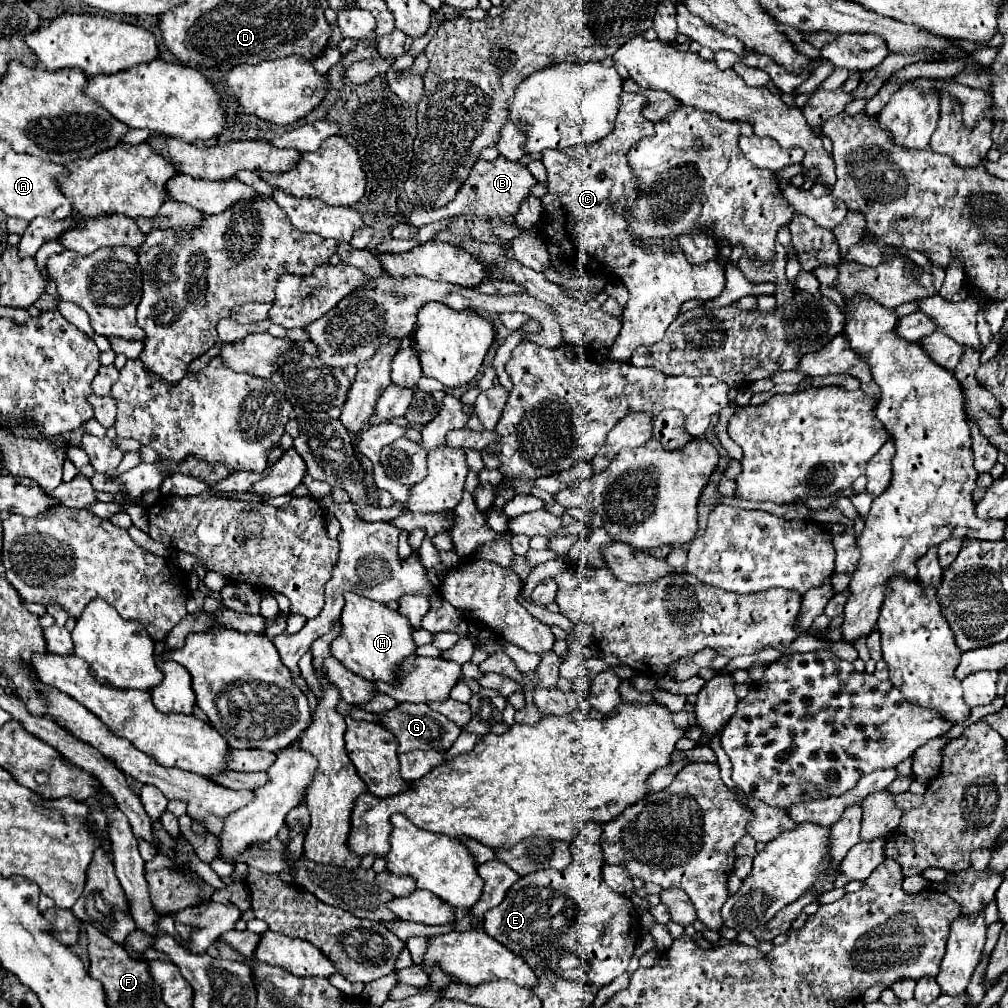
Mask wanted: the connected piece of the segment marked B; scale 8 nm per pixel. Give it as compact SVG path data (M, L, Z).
M497 157L493 161L477 161L467 177L467 181L463 183L463 187L459 189L457 197L453 201L449 201L445 207L441 209L413 209L409 223L415 227L433 223L433 221L443 221L455 215L475 215L475 217L483 217L483 219L503 219L503 217L515 217L521 203L531 195L531 187L537 185L537 179L527 171L527 167L507 161L503 157Z

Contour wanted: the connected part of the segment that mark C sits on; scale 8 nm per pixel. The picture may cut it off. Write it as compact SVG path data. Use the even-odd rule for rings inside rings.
M625 93L625 95L621 95L621 105L619 105L615 129L605 139L599 139L597 143L589 143L589 145L577 145L577 147L567 149L567 151L543 151L541 153L543 155L541 161L547 169L549 193L541 199L543 207L545 207L545 219L541 221L539 229L545 233L547 241L561 245L562 253L567 256L565 260L569 266L581 271L587 268L594 275L604 278L613 275L613 277L621 279L621 283L629 289L631 297L623 309L623 329L617 337L617 343L613 343L613 347L609 347L605 353L609 359L617 359L617 361L629 361L631 353L637 347L653 345L653 343L661 341L667 327L671 325L671 321L679 315L679 305L683 301L699 299L699 297L711 299L713 295L721 295L721 291L725 287L725 269L715 259L693 267L687 263L687 259L679 247L673 251L665 251L663 247L653 247L649 251L641 249L637 239L627 233L629 219L623 219L619 209L615 205L611 205L611 203L623 203L627 207L635 199L635 179L633 179L633 173L627 165L625 153L637 141L653 135L653 131L655 131L653 129L655 123L643 117L645 105L647 105L647 99L643 95Z

